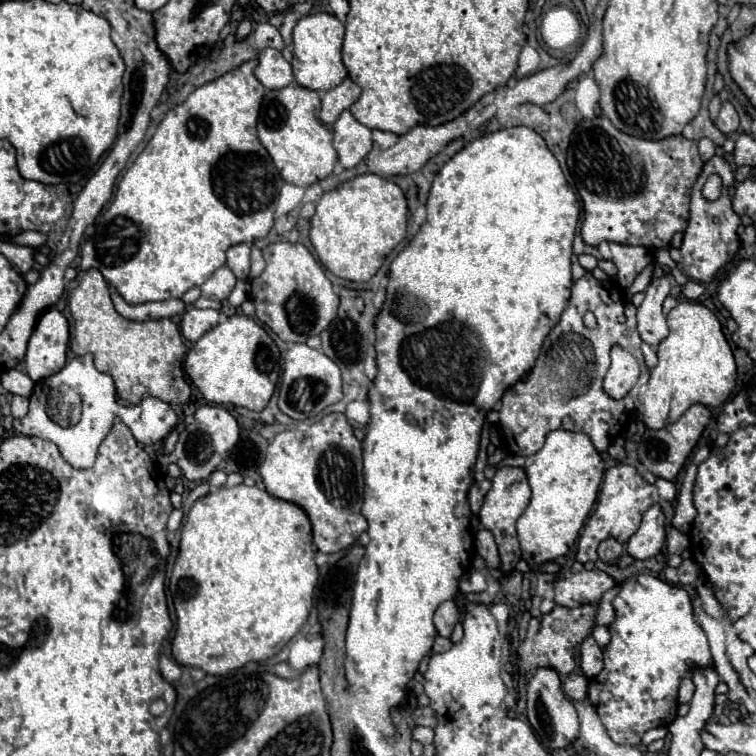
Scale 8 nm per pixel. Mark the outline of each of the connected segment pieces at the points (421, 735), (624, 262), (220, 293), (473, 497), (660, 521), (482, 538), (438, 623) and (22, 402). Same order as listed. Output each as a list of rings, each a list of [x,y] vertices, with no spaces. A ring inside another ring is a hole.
[[[415,726],[413,732],[411,732],[411,738],[415,742],[421,742],[423,746],[425,744],[431,744],[433,742],[433,730],[431,728],[425,728],[425,726]]]
[[[609,242],[609,248],[613,252],[613,262],[619,270],[617,278],[623,288],[629,288],[639,274],[639,270],[651,262],[651,252],[643,246],[633,244],[621,244],[621,242]]]
[[[221,266],[203,286],[203,294],[215,298],[215,300],[225,300],[227,294],[231,292],[231,288],[235,286],[237,278],[231,274],[231,270],[227,270],[227,266]]]
[[[483,478],[479,482],[473,482],[473,486],[469,488],[469,504],[471,504],[473,514],[479,514],[483,498],[485,498],[489,488],[491,488],[491,480],[487,480],[487,478]]]
[[[653,506],[645,512],[639,530],[627,540],[625,552],[635,560],[647,560],[662,551],[665,540],[665,515],[659,506]]]
[[[481,528],[477,532],[477,552],[487,560],[489,566],[497,566],[499,560],[497,560],[497,544],[493,540],[493,534],[485,528]]]
[[[451,600],[443,602],[435,614],[433,614],[433,624],[439,636],[450,638],[453,632],[453,624],[459,620],[459,612]]]
[[[13,396],[13,400],[11,400],[11,414],[15,418],[21,418],[21,416],[27,414],[27,410],[29,410],[29,400],[23,398],[23,396]]]

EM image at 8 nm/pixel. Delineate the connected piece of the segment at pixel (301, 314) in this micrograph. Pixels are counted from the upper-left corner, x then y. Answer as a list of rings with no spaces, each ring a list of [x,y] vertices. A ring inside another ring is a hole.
[[[281,240],[265,246],[263,258],[267,266],[263,274],[251,282],[249,292],[257,320],[269,326],[285,342],[305,342],[309,336],[325,330],[337,314],[339,296],[333,292],[331,280],[325,276],[315,256],[299,242]]]

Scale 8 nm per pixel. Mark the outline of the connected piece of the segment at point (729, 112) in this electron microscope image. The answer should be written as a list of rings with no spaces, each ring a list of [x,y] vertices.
[[[729,102],[723,104],[721,114],[719,114],[719,120],[717,120],[715,126],[717,126],[725,136],[733,136],[733,134],[737,132],[737,128],[739,128],[739,116],[737,116],[735,108],[733,108]]]

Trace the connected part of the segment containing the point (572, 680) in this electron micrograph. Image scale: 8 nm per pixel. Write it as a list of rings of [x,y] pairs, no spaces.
[[[569,674],[563,682],[563,688],[571,700],[581,700],[587,694],[587,680],[579,674]]]

